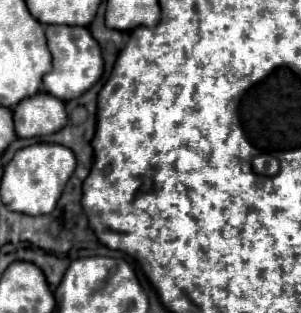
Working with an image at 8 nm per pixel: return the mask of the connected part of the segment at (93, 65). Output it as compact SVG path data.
M46 25L48 49L52 53L52 71L42 79L42 91L58 97L60 101L72 101L86 93L102 75L102 53L96 39L86 27L66 27L66 25Z

